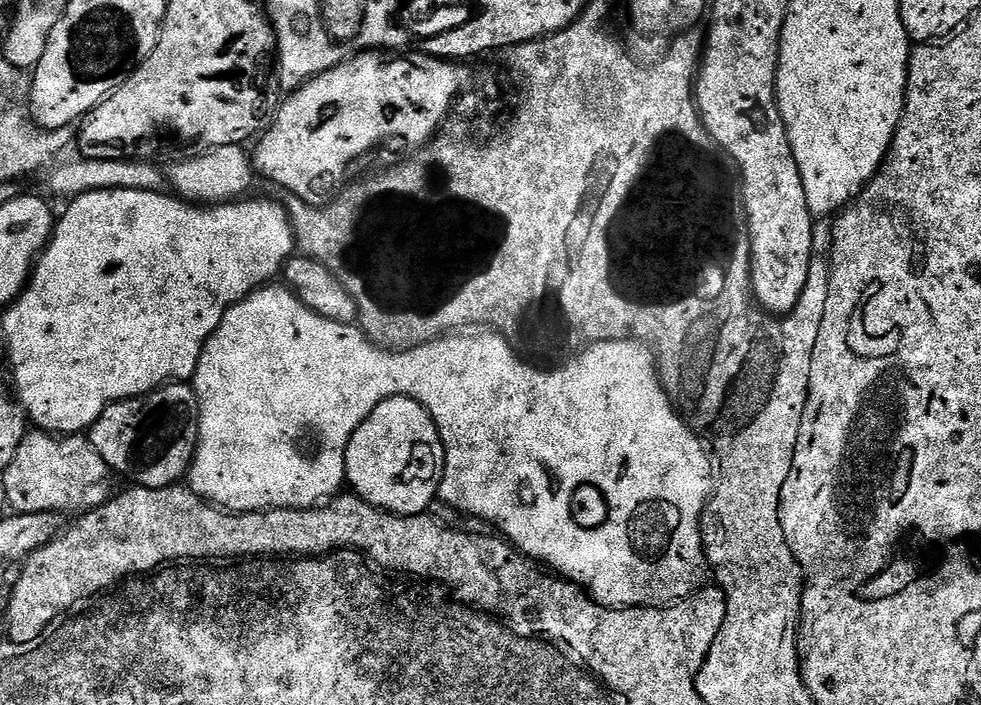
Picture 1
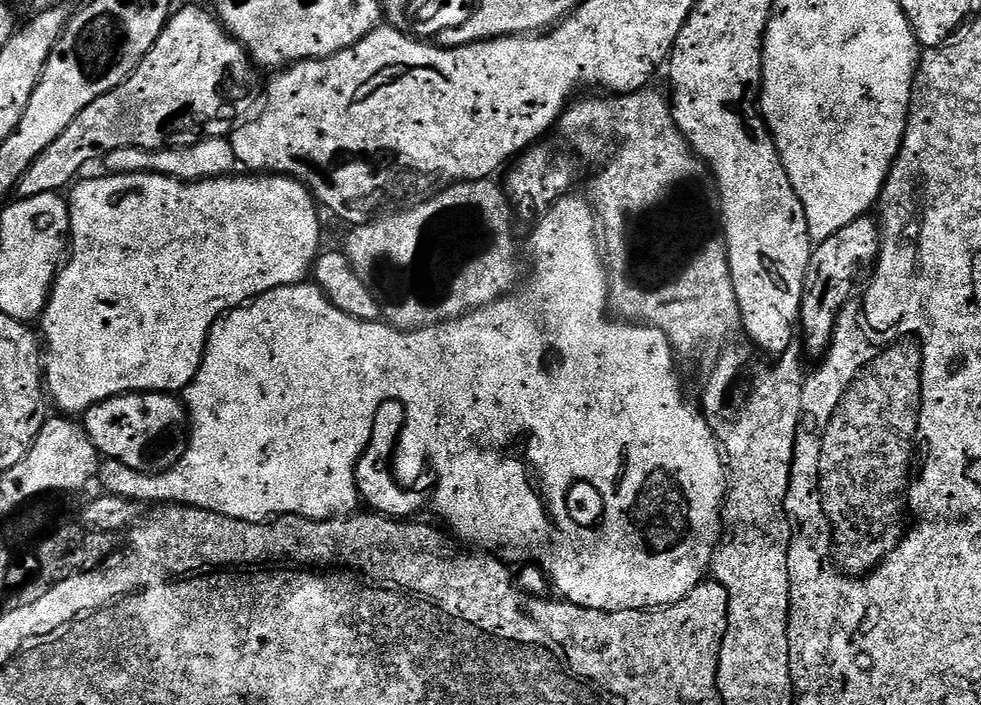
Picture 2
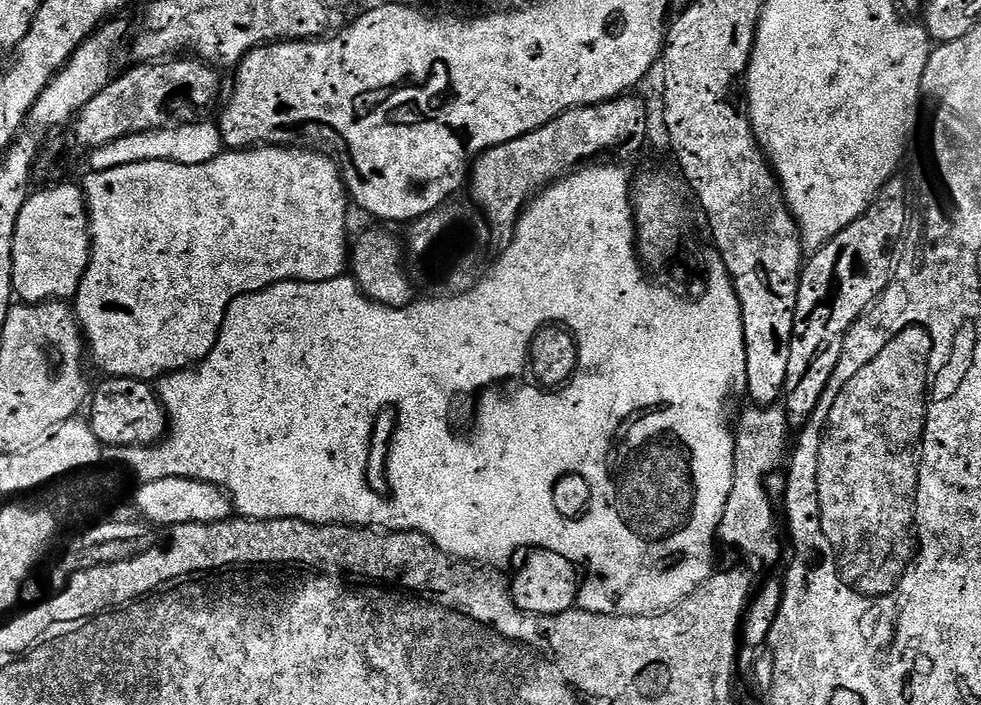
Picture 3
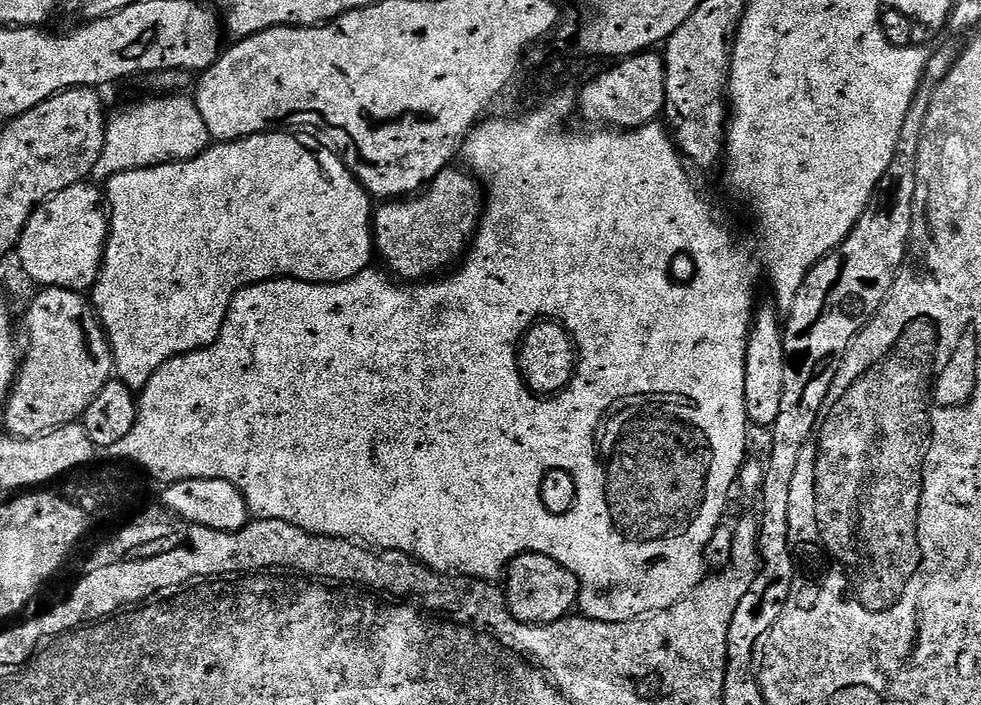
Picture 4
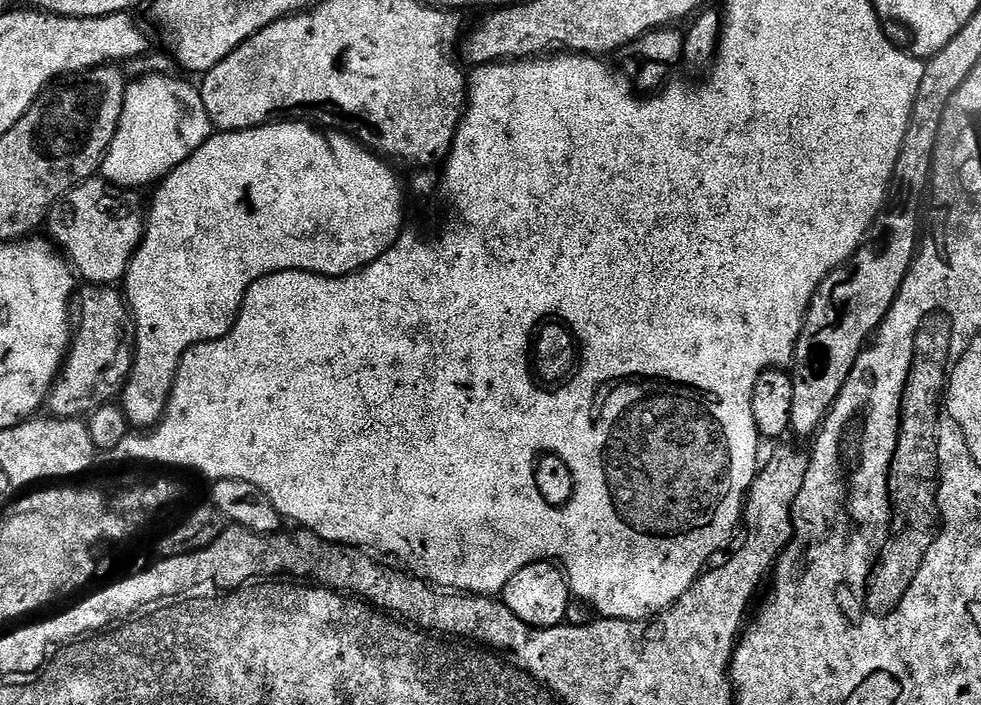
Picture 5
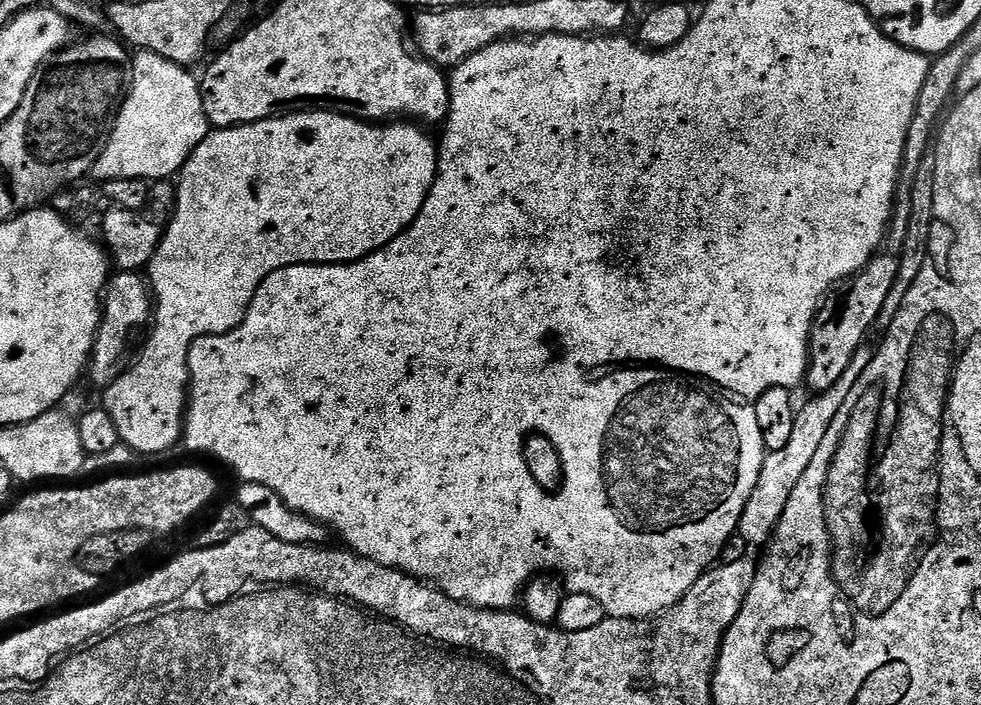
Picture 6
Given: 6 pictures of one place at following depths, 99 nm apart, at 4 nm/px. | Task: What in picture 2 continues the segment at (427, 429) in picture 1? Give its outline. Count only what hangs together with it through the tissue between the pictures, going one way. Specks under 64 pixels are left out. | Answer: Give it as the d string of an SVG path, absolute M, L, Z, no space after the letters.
M397 400L384 402L375 414L374 430L367 450L360 456L356 464L356 488L359 490L361 501L375 513L389 516L392 519L407 519L414 516L425 504L426 498L414 492L415 489L404 489L396 480L392 463L395 457L396 444L400 440L401 430L405 424L404 404Z

